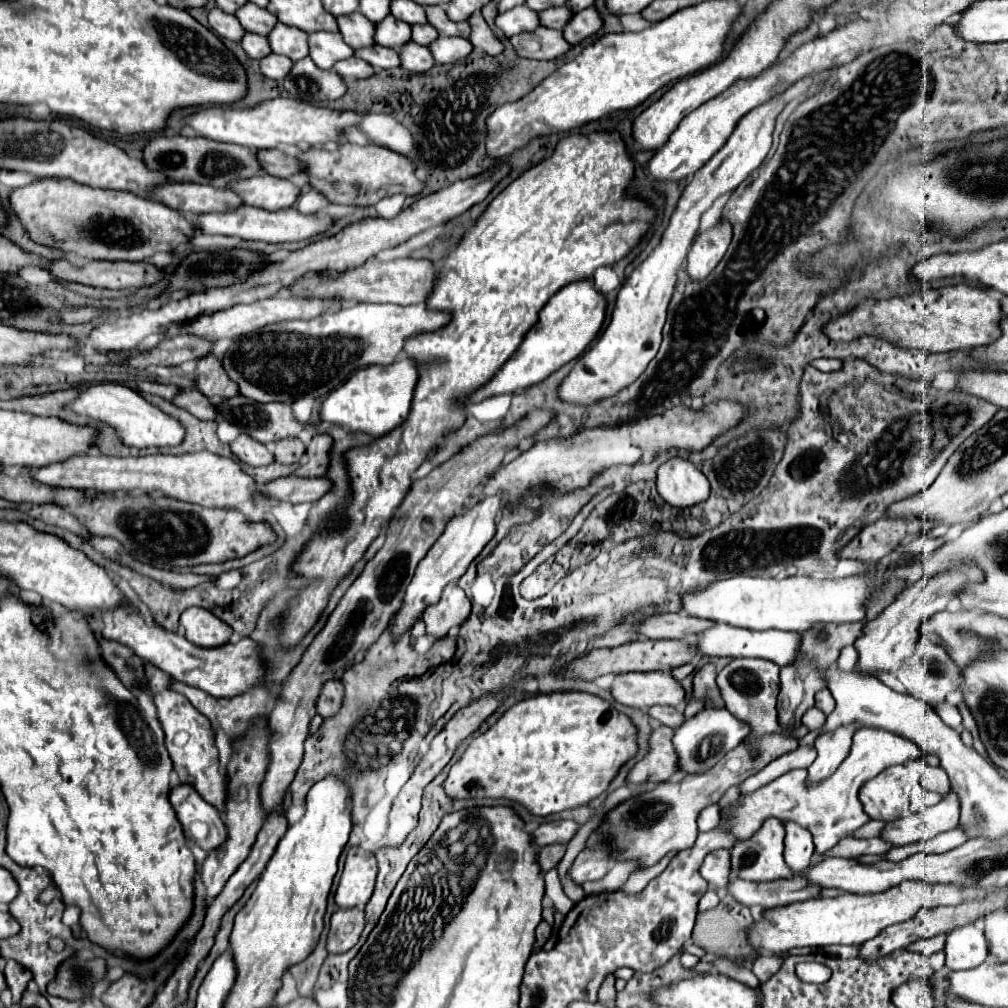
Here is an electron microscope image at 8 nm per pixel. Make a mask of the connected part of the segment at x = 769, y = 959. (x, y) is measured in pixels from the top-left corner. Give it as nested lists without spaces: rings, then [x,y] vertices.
[[[764,954],[762,958],[758,958],[758,960],[754,962],[752,972],[754,972],[756,978],[760,980],[760,984],[764,984],[764,982],[780,968],[780,964],[782,964],[782,958],[778,960],[776,954]]]

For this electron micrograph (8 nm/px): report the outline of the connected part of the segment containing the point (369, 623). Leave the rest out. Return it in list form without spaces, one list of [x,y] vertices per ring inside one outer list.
[[[532,410],[512,426],[502,426],[498,434],[486,434],[468,446],[464,446],[458,454],[454,454],[444,464],[436,466],[428,476],[416,480],[406,494],[404,502],[396,508],[392,522],[388,526],[388,536],[384,546],[368,560],[364,572],[354,580],[348,588],[336,610],[328,616],[324,628],[312,640],[308,650],[304,652],[298,666],[290,672],[290,676],[282,684],[280,698],[276,702],[276,710],[270,714],[272,732],[280,732],[280,740],[270,744],[272,760],[262,782],[262,804],[266,814],[278,810],[282,806],[284,794],[294,780],[300,760],[304,756],[304,740],[308,736],[310,710],[316,706],[320,690],[328,680],[340,680],[342,674],[356,662],[362,662],[366,648],[372,646],[380,634],[388,628],[392,614],[400,608],[406,586],[410,584],[418,562],[426,556],[430,546],[436,542],[446,522],[462,510],[462,504],[476,492],[476,488],[486,480],[494,470],[500,468],[504,456],[510,450],[524,446],[538,430],[546,428],[554,420],[554,412],[550,410]]]

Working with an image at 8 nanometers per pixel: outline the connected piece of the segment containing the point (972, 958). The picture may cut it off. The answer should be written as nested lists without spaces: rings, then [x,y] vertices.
[[[974,924],[952,930],[946,934],[944,954],[948,970],[970,970],[980,966],[988,958],[988,942],[984,932]]]

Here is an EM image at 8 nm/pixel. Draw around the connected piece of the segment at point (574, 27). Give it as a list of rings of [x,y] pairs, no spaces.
[[[590,6],[590,8],[574,14],[572,20],[566,24],[566,28],[562,32],[564,32],[564,36],[570,44],[578,44],[584,38],[596,34],[602,28],[602,24],[604,22],[602,22],[600,12],[594,6]]]

